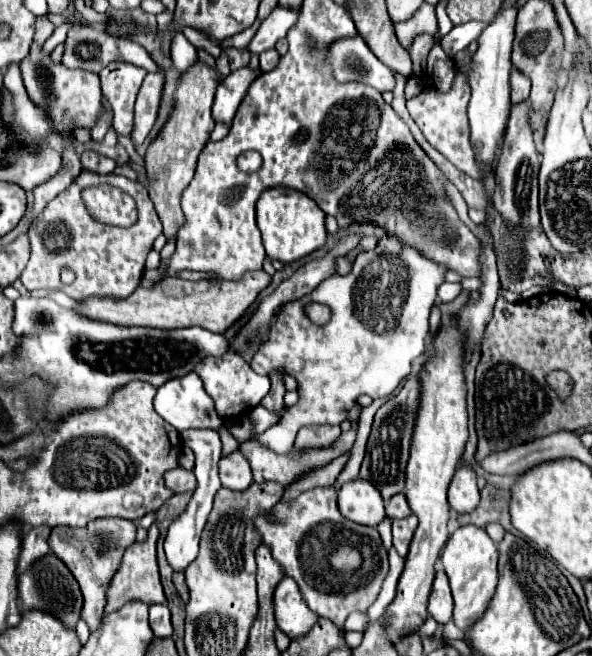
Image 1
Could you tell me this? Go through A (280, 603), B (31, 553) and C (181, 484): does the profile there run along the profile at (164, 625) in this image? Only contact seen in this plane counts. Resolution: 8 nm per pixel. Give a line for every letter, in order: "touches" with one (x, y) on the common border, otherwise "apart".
A: apart
B: apart
C: apart

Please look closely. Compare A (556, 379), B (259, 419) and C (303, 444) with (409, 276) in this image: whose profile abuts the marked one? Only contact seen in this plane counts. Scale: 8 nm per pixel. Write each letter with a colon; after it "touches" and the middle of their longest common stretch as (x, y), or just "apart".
A: apart
B: touches (269, 427)
C: touches (312, 425)

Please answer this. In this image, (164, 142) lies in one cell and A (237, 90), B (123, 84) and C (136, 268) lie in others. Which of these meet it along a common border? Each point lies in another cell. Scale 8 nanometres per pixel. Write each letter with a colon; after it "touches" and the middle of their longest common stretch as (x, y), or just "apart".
A: touches (213, 102)
B: apart
C: touches (155, 209)

